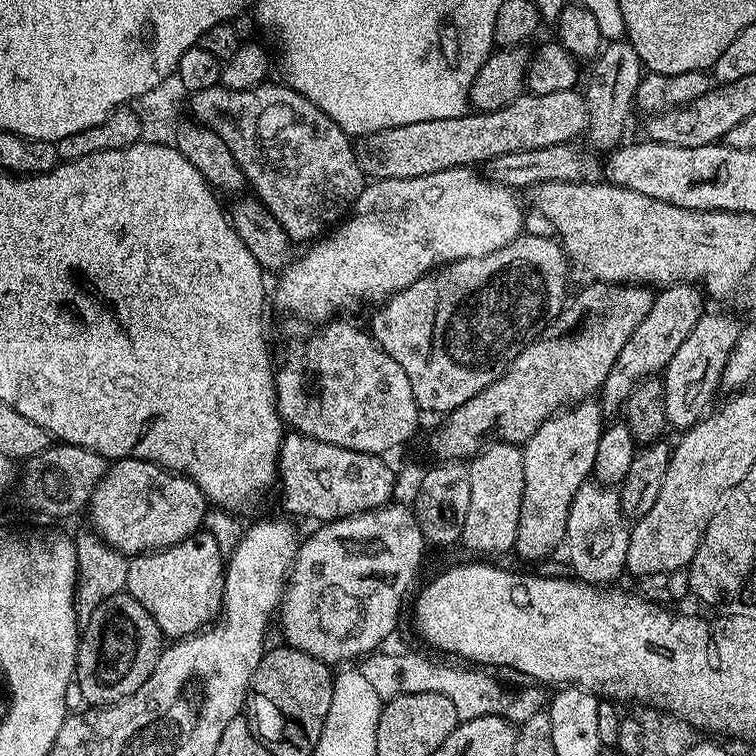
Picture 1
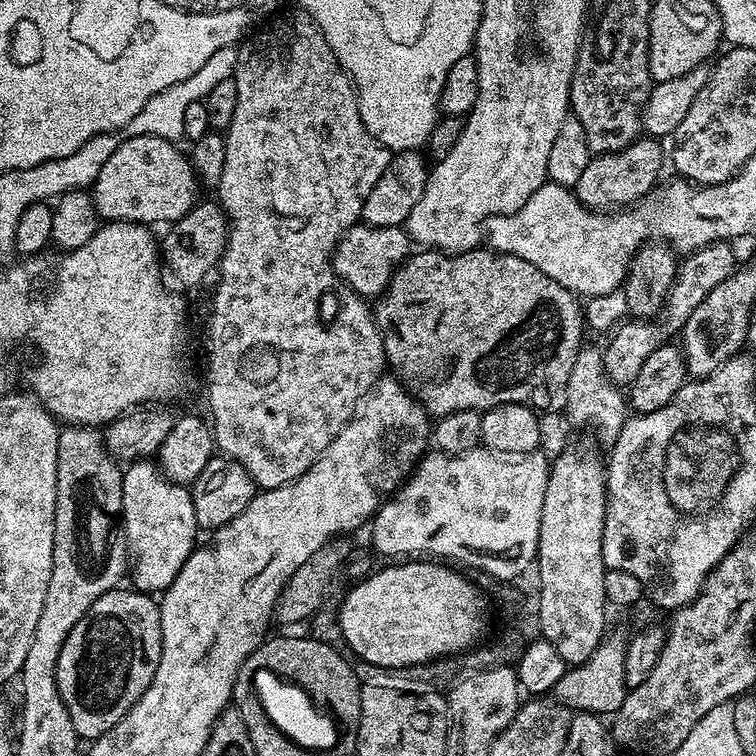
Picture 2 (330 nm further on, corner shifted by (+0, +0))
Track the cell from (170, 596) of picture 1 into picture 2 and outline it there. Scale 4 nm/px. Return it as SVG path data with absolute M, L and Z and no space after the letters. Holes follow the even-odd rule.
M151 459L131 461L123 474L122 527L128 544L130 584L138 592L163 594L198 547L192 494L185 485L167 480Z

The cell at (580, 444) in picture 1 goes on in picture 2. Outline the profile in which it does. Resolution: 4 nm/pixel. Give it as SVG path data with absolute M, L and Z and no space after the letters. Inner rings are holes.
M717 242L707 244L704 248L699 248L696 252L687 253L679 261L676 281L670 286L668 303L657 316L651 320L629 319L621 323L619 327L611 333L612 341L609 342L608 348L603 349L604 369L606 374L612 379L613 384L617 386L630 386L634 378L642 371L642 366L654 350L658 350L663 344L669 343L673 338L679 337L686 326L686 318L694 314L698 302L718 286L718 282L726 282L730 274L736 271L738 261L732 253L733 245L728 242Z

